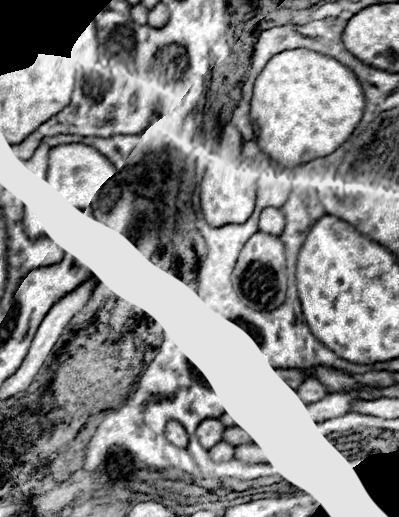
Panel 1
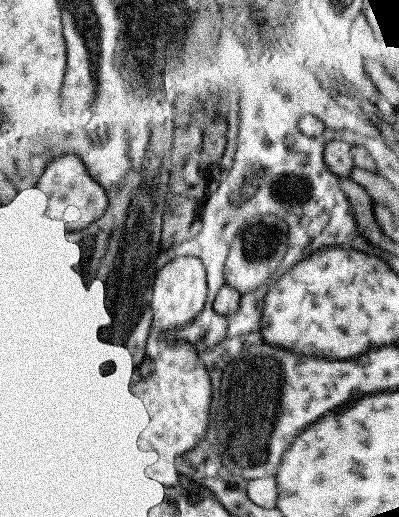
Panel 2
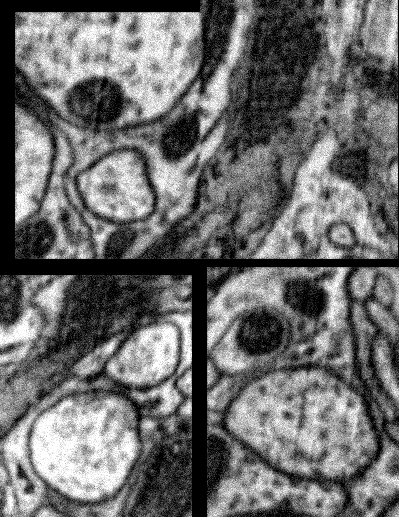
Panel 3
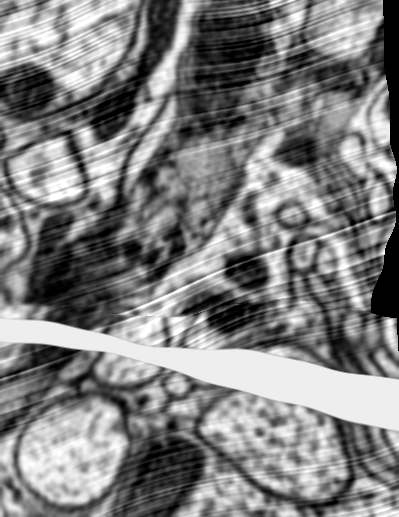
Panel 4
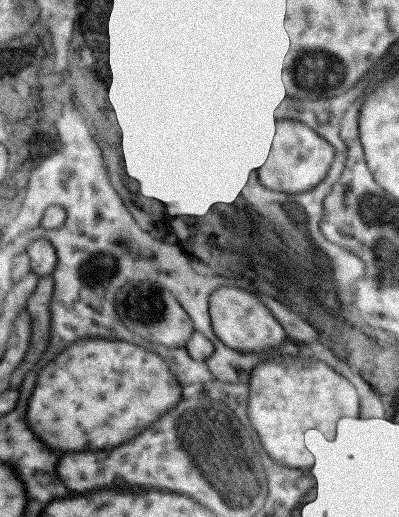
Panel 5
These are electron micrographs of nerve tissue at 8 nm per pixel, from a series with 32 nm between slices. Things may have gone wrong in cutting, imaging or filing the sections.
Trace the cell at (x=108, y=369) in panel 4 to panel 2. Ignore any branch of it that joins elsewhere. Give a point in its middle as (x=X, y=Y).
(x=179, y=294)

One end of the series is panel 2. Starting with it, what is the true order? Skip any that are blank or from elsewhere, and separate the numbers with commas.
2, 5, 3, 4, 1

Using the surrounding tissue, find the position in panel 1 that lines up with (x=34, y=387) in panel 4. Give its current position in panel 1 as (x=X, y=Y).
(x=226, y=99)

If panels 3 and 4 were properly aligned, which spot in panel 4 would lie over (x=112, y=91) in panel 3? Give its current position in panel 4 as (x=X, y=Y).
(x=42, y=76)

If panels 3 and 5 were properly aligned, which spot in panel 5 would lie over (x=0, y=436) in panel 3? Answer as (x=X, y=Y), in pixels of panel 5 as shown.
(x=388, y=404)

